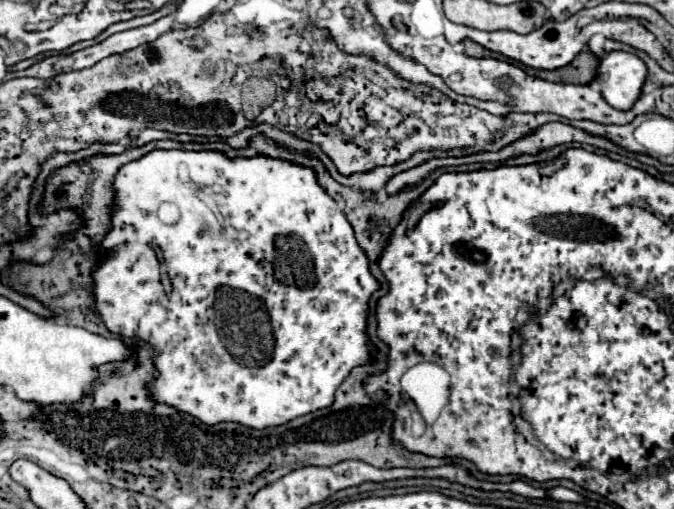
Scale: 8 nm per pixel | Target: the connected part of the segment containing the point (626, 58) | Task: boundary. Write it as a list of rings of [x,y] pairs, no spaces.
[[[610,51],[600,59],[594,81],[600,85],[602,97],[614,109],[628,111],[640,97],[640,89],[646,81],[646,65],[634,53]]]

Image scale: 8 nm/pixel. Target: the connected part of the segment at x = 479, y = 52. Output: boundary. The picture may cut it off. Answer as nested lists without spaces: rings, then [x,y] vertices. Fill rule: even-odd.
[[[464,39],[462,43],[464,43],[464,53],[470,55],[470,57],[492,57],[492,59],[500,59],[500,61],[510,61],[508,57],[504,57],[504,55],[500,55],[500,53],[492,53],[492,51],[480,47],[478,43],[470,41],[470,39]]]

